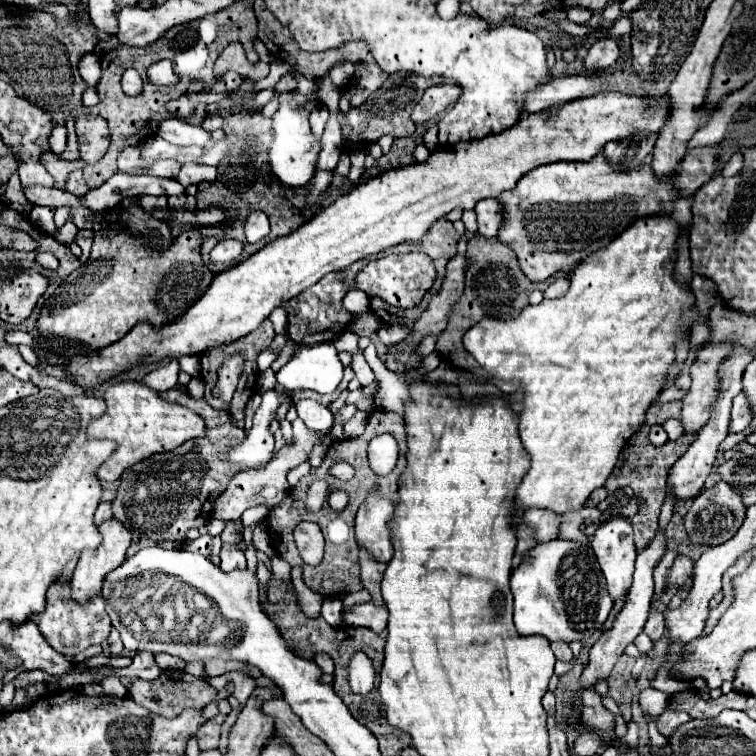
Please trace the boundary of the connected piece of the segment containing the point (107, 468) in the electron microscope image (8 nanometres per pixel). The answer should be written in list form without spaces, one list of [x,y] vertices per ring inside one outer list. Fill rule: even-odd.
[[[127,380],[113,384],[105,390],[103,398],[107,402],[107,412],[105,416],[93,420],[87,430],[89,438],[109,438],[117,442],[117,450],[99,470],[101,482],[119,480],[121,474],[133,464],[143,462],[153,454],[171,452],[181,444],[185,444],[187,440],[205,436],[205,422],[199,414],[181,404],[171,404],[163,400],[157,390],[145,386],[143,382]]]

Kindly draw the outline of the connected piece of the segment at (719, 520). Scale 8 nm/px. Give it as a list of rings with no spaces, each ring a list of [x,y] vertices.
[[[719,480],[711,490],[705,490],[693,500],[691,510],[685,518],[687,536],[697,546],[719,546],[729,538],[733,538],[733,534],[741,528],[745,520],[745,512],[747,512],[747,506],[743,504],[741,494],[737,494],[737,490],[731,488],[727,482]]]

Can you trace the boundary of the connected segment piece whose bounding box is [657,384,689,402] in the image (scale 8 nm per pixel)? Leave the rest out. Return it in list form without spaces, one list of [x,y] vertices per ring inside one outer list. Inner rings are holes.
[[[675,384],[673,386],[669,386],[669,388],[665,388],[663,392],[661,392],[661,396],[659,396],[659,400],[657,402],[669,402],[669,400],[681,400],[685,394],[689,392],[689,388],[677,388]]]

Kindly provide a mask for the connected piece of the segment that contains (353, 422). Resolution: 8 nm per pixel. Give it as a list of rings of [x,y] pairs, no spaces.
[[[359,410],[359,412],[343,426],[345,438],[355,438],[355,436],[359,436],[359,434],[365,430],[365,420],[367,420],[367,414]]]

